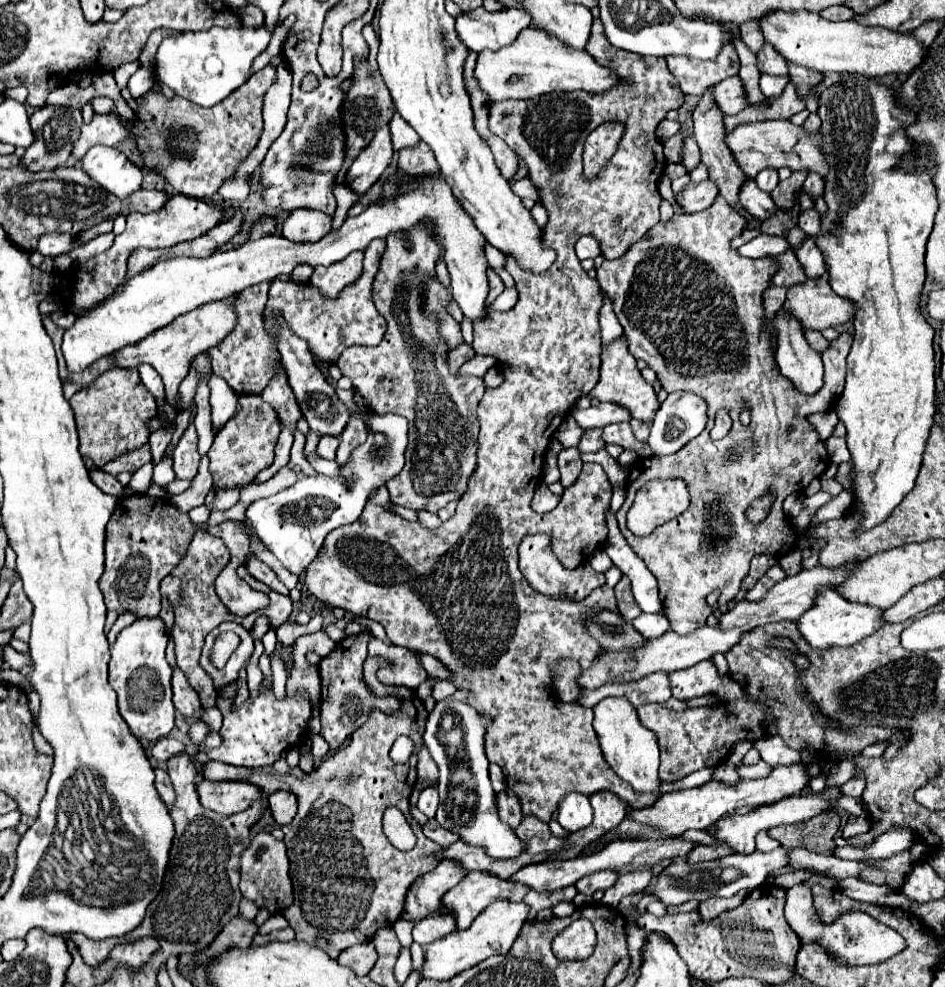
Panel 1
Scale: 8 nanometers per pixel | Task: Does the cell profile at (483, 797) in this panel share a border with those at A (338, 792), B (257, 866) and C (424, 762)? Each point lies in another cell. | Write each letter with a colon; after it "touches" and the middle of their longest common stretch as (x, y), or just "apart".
A: touches (424, 728)
B: apart
C: touches (432, 759)

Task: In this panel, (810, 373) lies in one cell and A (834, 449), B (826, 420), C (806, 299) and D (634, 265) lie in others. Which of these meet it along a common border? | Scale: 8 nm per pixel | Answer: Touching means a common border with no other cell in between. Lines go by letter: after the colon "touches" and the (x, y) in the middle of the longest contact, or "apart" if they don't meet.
A: apart
B: apart
C: touches (794, 319)
D: touches (792, 382)

